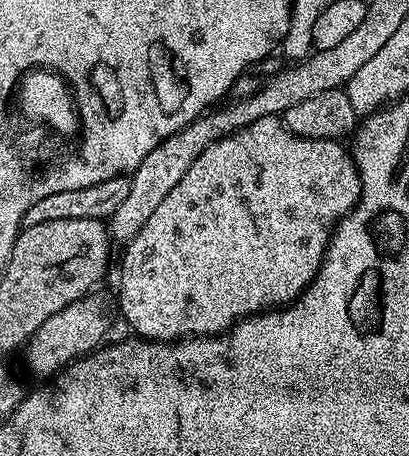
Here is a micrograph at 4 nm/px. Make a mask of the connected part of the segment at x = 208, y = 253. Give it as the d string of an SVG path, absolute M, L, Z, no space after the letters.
M280 117L255 120L251 124L211 144L187 168L183 180L167 192L163 204L151 212L147 224L124 247L125 255L121 258L121 291L115 298L115 306L121 309L123 317L129 321L129 326L138 338L148 338L151 342L176 342L179 338L194 336L212 336L224 334L226 330L237 325L242 318L251 314L259 314L274 308L280 308L294 302L297 297L315 280L325 258L325 250L329 246L329 236L334 226L341 221L341 217L348 214L357 205L361 195L361 177L357 165L353 162L352 153L341 147L340 141L332 138L304 138L295 136Z

